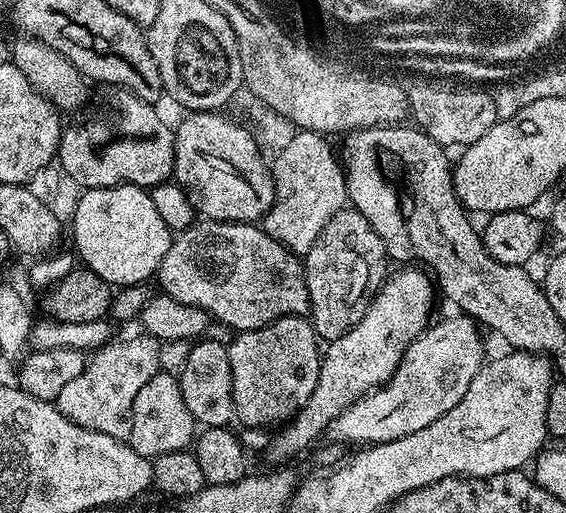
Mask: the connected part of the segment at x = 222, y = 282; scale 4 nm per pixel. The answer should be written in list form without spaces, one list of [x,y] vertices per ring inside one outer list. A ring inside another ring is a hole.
[[[197,220],[189,229],[173,236],[170,251],[166,251],[166,259],[162,259],[154,277],[160,280],[159,292],[163,296],[178,299],[178,303],[202,307],[208,312],[209,318],[216,320],[217,317],[232,331],[266,327],[280,317],[298,317],[309,312],[301,258],[256,223]]]

